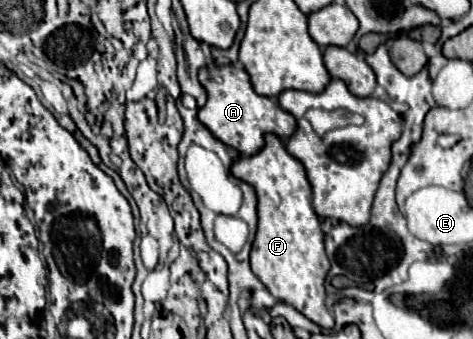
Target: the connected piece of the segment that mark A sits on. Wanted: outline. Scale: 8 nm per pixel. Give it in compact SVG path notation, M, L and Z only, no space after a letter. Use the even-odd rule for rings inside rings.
M219 66L219 68L201 68L199 70L199 82L207 90L207 102L203 108L199 108L199 122L223 144L235 148L241 154L257 154L263 146L263 136L267 132L289 138L295 132L295 118L285 112L277 100L269 96L259 96L247 72L241 66Z

